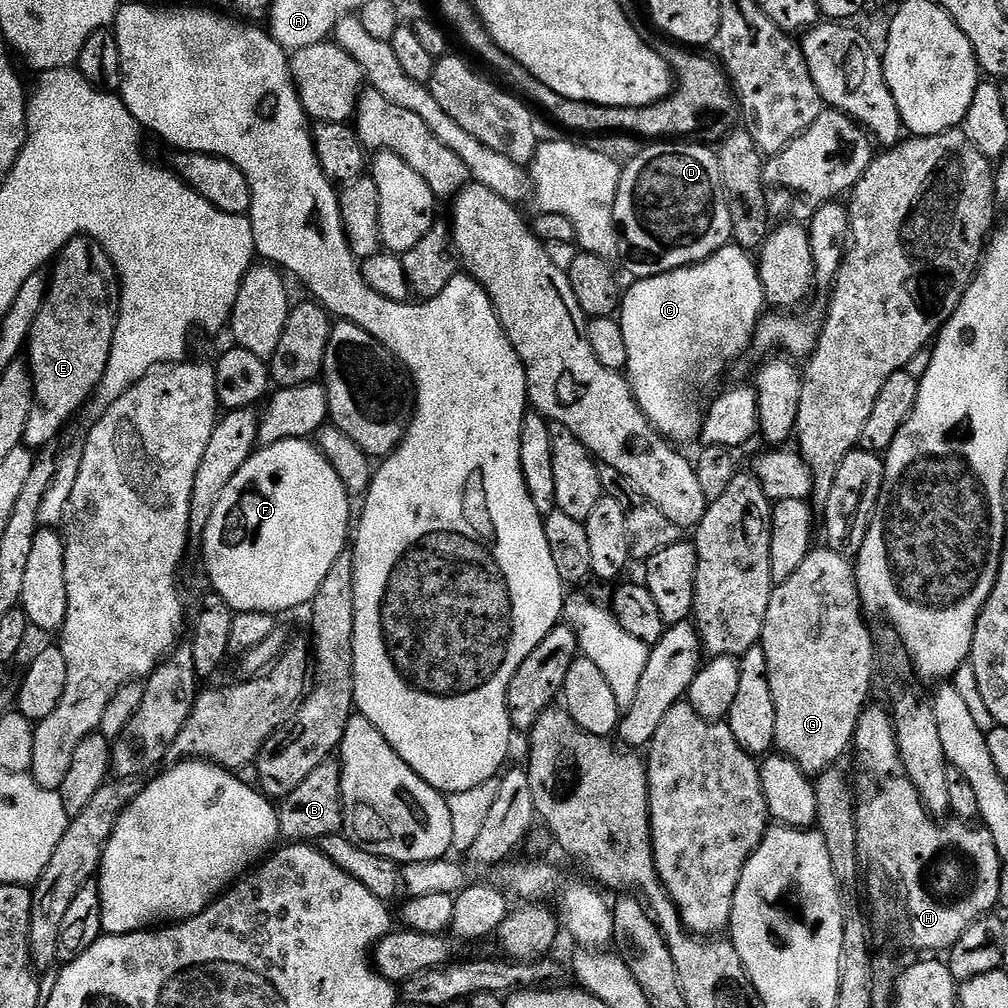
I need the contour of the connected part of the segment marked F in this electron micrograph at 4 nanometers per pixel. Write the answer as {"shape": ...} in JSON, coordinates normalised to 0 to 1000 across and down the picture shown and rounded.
{"shape":[[[309,436],[261,441],[251,448],[244,462],[232,470],[228,482],[220,486],[220,494],[216,494],[216,502],[212,502],[212,514],[202,527],[202,563],[210,578],[209,586],[224,593],[233,608],[279,609],[301,599],[302,602],[309,600],[319,581],[319,573],[327,569],[327,562],[331,562],[346,543],[351,504],[349,508],[345,499],[347,493],[339,474],[331,470],[331,462],[327,462]]]}

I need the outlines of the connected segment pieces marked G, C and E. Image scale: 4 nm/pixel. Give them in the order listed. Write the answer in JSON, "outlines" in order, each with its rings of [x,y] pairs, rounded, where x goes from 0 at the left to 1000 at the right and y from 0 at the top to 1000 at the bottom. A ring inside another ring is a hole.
{"outlines":[[[[812,542],[806,545],[802,553],[796,558],[796,562],[792,562],[792,565],[788,565],[788,569],[784,569],[784,573],[780,573],[780,577],[770,579],[767,582],[764,601],[760,605],[760,617],[754,630],[754,639],[760,649],[760,661],[764,669],[764,685],[768,685],[768,704],[772,708],[770,742],[788,756],[792,756],[792,760],[797,766],[807,772],[815,764],[826,761],[832,755],[829,753],[840,742],[842,745],[846,741],[851,712],[857,707],[863,694],[861,689],[865,687],[865,662],[869,659],[869,651],[871,655],[871,643],[869,647],[868,641],[865,640],[865,629],[867,633],[867,627],[861,624],[861,619],[857,616],[859,608],[853,598],[853,586],[849,580],[849,564],[846,557],[842,553],[840,556],[836,552],[837,550],[836,547],[824,545],[820,542],[814,542],[814,544]]],[[[723,240],[704,256],[683,266],[674,266],[661,272],[632,277],[627,287],[618,291],[613,316],[617,332],[621,334],[623,364],[621,376],[633,403],[660,437],[680,442],[694,432],[699,406],[694,405],[694,389],[698,389],[718,369],[725,357],[730,357],[742,341],[747,340],[750,324],[760,310],[760,299],[752,262],[741,249]]],[[[75,234],[64,245],[60,247],[55,255],[54,263],[56,267],[51,267],[50,277],[48,279],[48,291],[46,292],[46,300],[42,304],[42,309],[38,311],[38,315],[34,319],[34,323],[28,332],[28,340],[26,342],[26,360],[28,368],[32,370],[32,382],[34,383],[34,395],[36,400],[30,407],[30,415],[26,415],[26,427],[24,428],[24,440],[32,446],[44,446],[49,443],[51,437],[56,437],[60,433],[60,428],[70,419],[75,413],[75,408],[79,404],[86,402],[91,394],[95,392],[95,385],[101,379],[101,375],[105,371],[105,359],[109,359],[109,347],[113,339],[113,327],[115,326],[115,315],[119,313],[119,303],[121,301],[121,287],[119,285],[119,275],[115,273],[115,266],[111,263],[111,258],[107,254],[105,248],[101,244],[94,241],[88,234]]]]}

